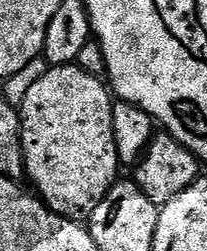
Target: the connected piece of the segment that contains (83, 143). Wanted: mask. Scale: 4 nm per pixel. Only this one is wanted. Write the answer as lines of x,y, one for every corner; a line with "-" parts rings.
52,66
25,92
25,100
18,107
21,120
19,138
23,142
23,156
27,165
26,177
31,178
34,193
50,210
74,222
86,223
91,213
105,200
105,196
120,177
119,153
113,136
113,94
103,78
89,76
81,67

